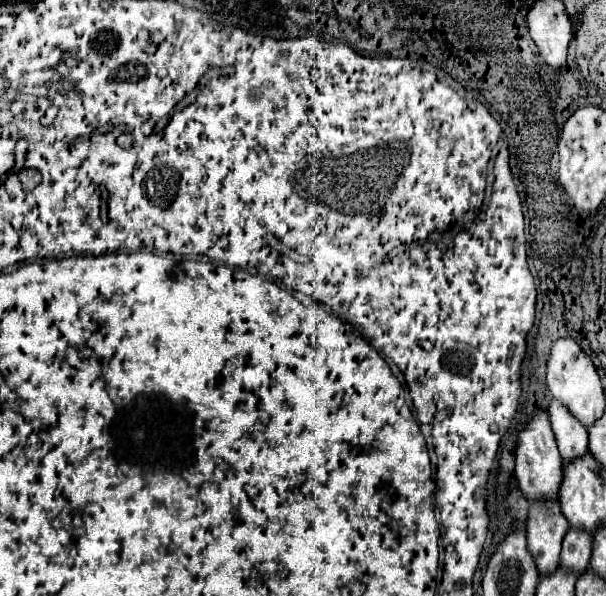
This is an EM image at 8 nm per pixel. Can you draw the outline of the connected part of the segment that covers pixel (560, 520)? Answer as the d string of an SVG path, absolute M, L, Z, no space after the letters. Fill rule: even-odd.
M533 504L527 518L527 550L531 552L539 576L549 576L559 566L561 542L569 524L557 504Z

